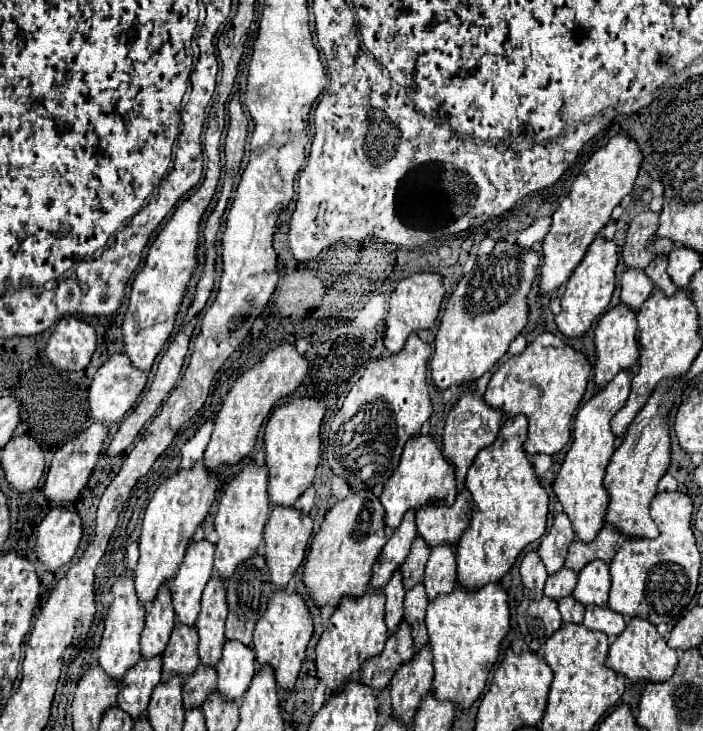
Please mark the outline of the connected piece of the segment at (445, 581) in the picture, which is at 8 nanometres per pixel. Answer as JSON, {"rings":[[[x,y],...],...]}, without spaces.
{"rings":[[[439,544],[431,548],[431,556],[425,568],[425,588],[429,600],[439,594],[451,592],[457,580],[457,560],[455,548],[451,544]]]}

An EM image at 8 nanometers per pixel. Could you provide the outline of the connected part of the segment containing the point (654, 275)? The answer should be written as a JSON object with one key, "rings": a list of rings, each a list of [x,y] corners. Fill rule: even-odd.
{"rings":[[[655,256],[651,260],[651,264],[647,266],[647,276],[653,280],[655,288],[661,288],[665,294],[673,294],[677,290],[677,286],[673,284],[673,280],[667,274],[667,256]]]}

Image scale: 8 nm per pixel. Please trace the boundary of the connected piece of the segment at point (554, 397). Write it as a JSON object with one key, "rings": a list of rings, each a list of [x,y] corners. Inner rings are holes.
{"rings":[[[551,332],[539,334],[521,354],[509,356],[491,376],[485,390],[485,402],[505,412],[505,416],[525,414],[529,418],[529,434],[525,442],[527,454],[555,454],[571,436],[571,420],[587,390],[591,374],[589,358],[565,344]]]}

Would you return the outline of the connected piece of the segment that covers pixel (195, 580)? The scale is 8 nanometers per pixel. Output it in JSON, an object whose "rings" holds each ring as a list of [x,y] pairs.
{"rings":[[[189,540],[185,558],[179,566],[177,576],[169,584],[173,594],[173,606],[179,622],[193,626],[199,616],[201,592],[213,572],[213,550],[209,540]]]}

